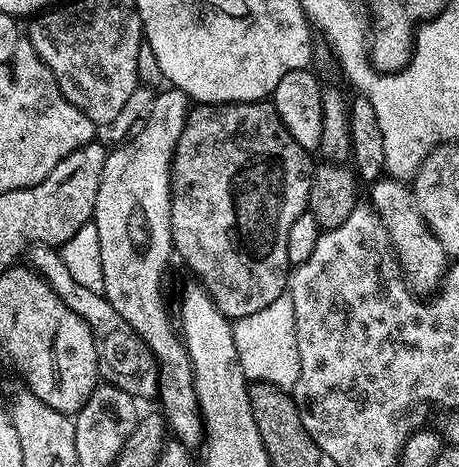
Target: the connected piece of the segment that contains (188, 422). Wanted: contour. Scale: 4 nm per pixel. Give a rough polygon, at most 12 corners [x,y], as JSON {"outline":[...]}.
{"outline":[[184,91],[108,150],[91,218],[101,294],[151,350],[174,442],[205,436],[163,305]]}

